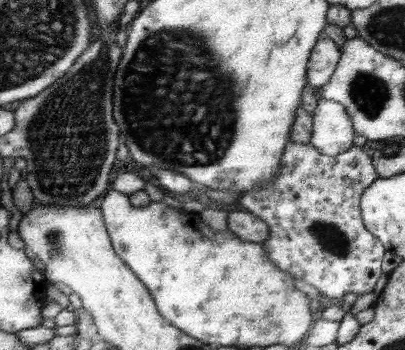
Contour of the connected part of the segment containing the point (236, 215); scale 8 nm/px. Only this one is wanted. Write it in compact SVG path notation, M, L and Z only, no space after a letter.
M246 210L228 211L227 230L248 242L263 243L268 238L268 226L260 216Z

